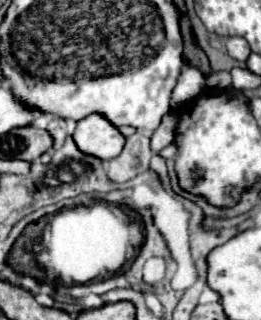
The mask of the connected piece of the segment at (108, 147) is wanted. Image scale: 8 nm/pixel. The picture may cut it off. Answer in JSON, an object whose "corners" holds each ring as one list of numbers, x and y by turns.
{"corners":[[90,114,78,120,72,138,82,152,98,156,100,160,112,160,126,144,126,136,122,136,120,130,102,114]]}

